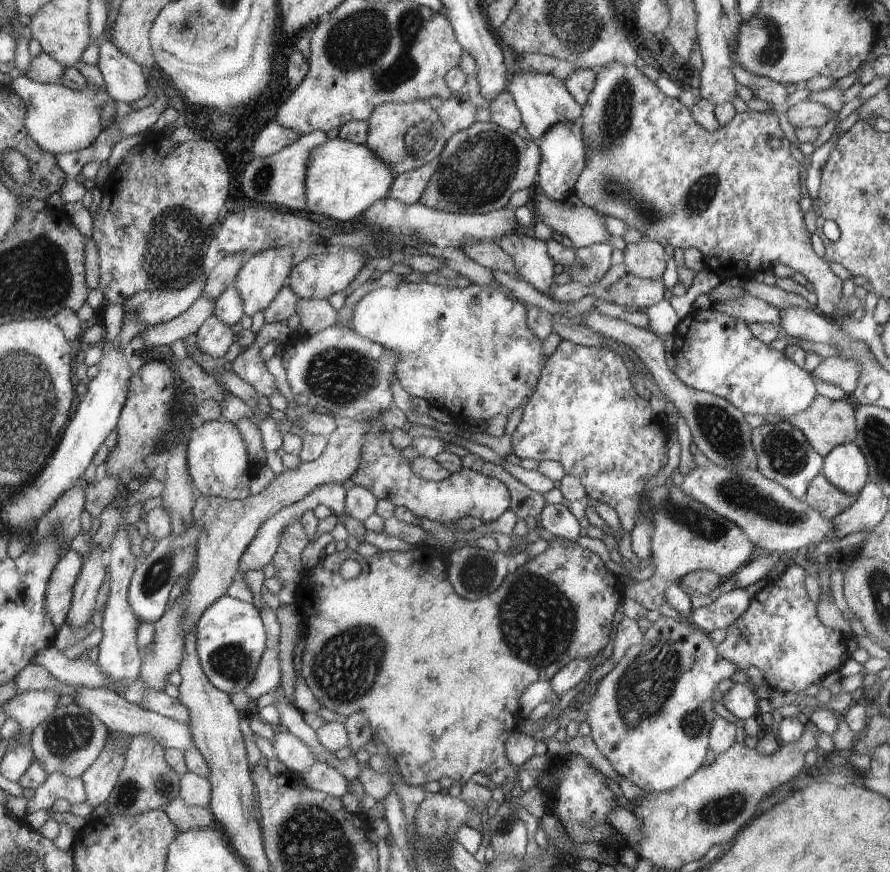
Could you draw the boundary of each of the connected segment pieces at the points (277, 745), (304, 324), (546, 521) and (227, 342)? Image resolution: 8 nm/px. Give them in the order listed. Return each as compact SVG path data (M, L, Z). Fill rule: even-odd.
M277 729L271 743L276 759L285 764L291 774L304 774L309 766L318 763L308 746L286 730Z
M298 299L296 308L299 325L294 334L300 336L313 335L331 327L336 322L339 312L330 305L327 299Z
M562 504L551 505L544 508L540 517L542 527L546 528L552 536L576 542L580 538L580 524L567 506Z
M210 315L195 334L197 347L209 357L222 360L234 342L234 334L230 327L216 318L216 315Z

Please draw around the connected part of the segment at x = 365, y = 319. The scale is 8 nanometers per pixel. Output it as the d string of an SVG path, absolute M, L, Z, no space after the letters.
M425 280L420 284L404 282L395 288L377 287L366 293L357 302L357 307L354 309L349 322L349 328L363 339L368 339L373 343L380 343L382 346L388 347L399 355L396 378L399 380L402 388L412 397L418 396L418 398L429 402L430 406L440 409L450 408L450 404L460 404L462 408L466 408L466 404L472 404L474 418L480 420L490 420L496 414L504 414L508 418L510 410L514 410L532 392L532 388L538 386L542 370L544 370L544 366L548 362L541 350L543 341L538 340L538 336L535 337L530 332L528 326L526 326L526 308L520 304L520 301L512 299L504 291L479 287L478 285L470 284L466 288L461 289L460 287L442 287Z

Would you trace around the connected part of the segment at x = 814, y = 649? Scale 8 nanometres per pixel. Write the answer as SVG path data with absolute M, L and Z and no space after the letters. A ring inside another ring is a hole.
M800 565L787 566L769 579L767 586L751 598L742 616L727 628L726 638L718 644L718 651L722 658L733 662L740 670L756 666L773 690L794 692L796 695L802 694L802 690L811 684L816 684L818 678L836 672L848 660L848 648L840 632L822 626L818 620L814 602L810 602L804 588L804 569Z

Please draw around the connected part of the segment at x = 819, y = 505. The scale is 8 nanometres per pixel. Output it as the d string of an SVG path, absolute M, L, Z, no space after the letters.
M820 472L812 480L807 490L807 496L803 498L803 501L820 512L824 518L833 519L852 506L858 497L859 493L848 494L840 490L824 476L824 473Z

